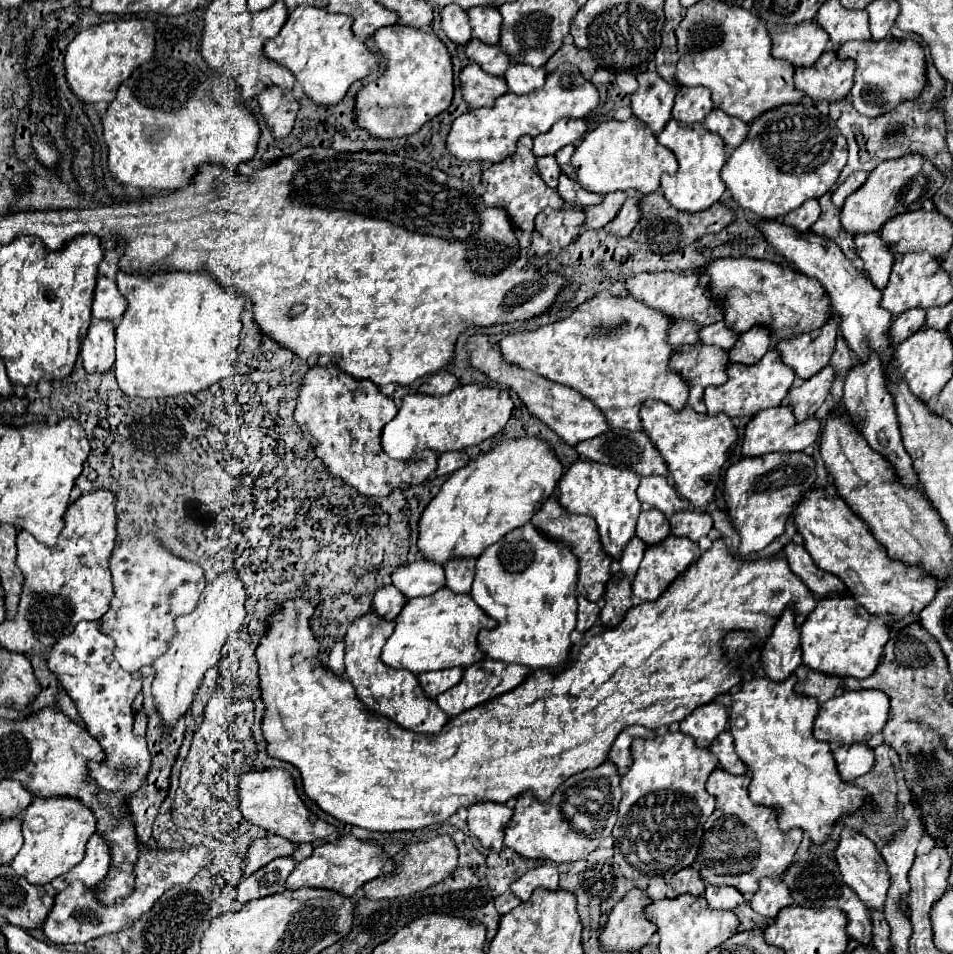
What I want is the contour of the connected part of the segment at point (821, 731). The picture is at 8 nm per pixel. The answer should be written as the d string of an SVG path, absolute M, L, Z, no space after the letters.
M856 690L856 692L842 692L842 696L834 696L824 706L814 722L814 736L828 744L856 744L866 742L874 734L882 732L888 722L890 700L880 690Z

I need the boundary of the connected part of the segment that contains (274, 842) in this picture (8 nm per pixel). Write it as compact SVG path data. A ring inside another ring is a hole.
M270 834L262 840L254 840L248 848L248 862L242 870L242 878L248 878L250 874L254 874L258 868L266 866L268 862L272 862L276 856L290 856L292 850L296 848L296 844L276 836L276 834Z

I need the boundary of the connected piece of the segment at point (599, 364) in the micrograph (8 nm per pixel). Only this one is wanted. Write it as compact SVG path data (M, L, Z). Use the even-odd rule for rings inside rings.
M600 292L578 306L566 320L546 324L536 332L506 336L500 340L500 354L506 362L532 370L552 382L578 390L590 398L608 420L610 428L642 430L638 410L644 400L662 400L674 410L686 406L688 386L668 370L672 350L664 342L670 320L632 298Z

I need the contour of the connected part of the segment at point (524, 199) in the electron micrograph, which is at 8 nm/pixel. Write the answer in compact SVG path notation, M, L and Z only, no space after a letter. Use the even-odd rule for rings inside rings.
M522 136L518 140L518 146L516 146L516 152L508 158L504 158L502 162L496 162L492 164L488 170L482 172L482 184L486 188L484 192L484 202L486 206L500 206L500 208L506 208L516 226L518 232L522 234L532 234L534 232L534 218L536 214L540 214L546 206L550 208L562 208L564 200L558 192L550 190L550 188L556 188L558 186L558 176L560 176L560 166L556 164L556 158L554 156L540 156L540 158L534 158L532 154L532 138L530 136ZM536 166L538 166L538 172L540 176L536 174Z

